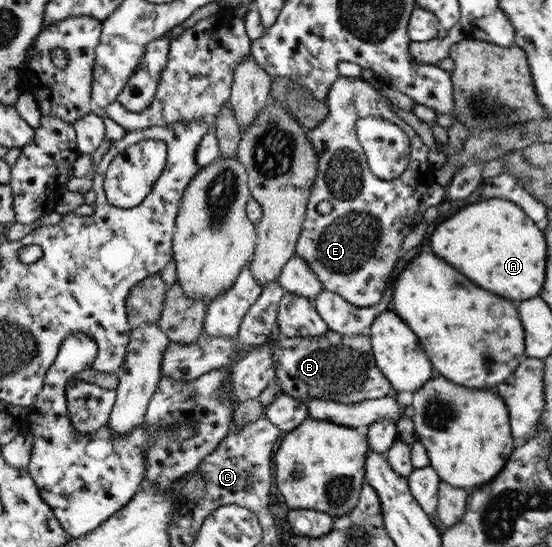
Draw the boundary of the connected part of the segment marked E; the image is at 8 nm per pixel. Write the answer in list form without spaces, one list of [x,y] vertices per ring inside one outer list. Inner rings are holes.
[[[339,75],[328,92],[327,104],[329,108],[327,117],[319,123],[317,128],[306,131],[306,135],[309,136],[314,149],[320,156],[320,162],[318,162],[317,177],[313,184],[312,194],[308,200],[304,226],[296,244],[296,254],[308,261],[309,268],[323,282],[324,288],[342,296],[349,304],[357,308],[372,307],[382,299],[391,273],[401,258],[400,248],[403,240],[415,227],[413,219],[417,214],[421,196],[436,184],[435,174],[433,174],[435,170],[427,159],[430,148],[417,136],[411,126],[393,113],[393,105],[390,104],[390,101],[371,84],[360,78],[351,79]],[[368,116],[394,122],[410,138],[410,163],[399,179],[381,181],[371,173],[366,154],[361,148],[361,142],[355,132],[357,119]],[[319,202],[329,202],[332,206],[331,212],[329,214],[319,213],[317,211]]]

